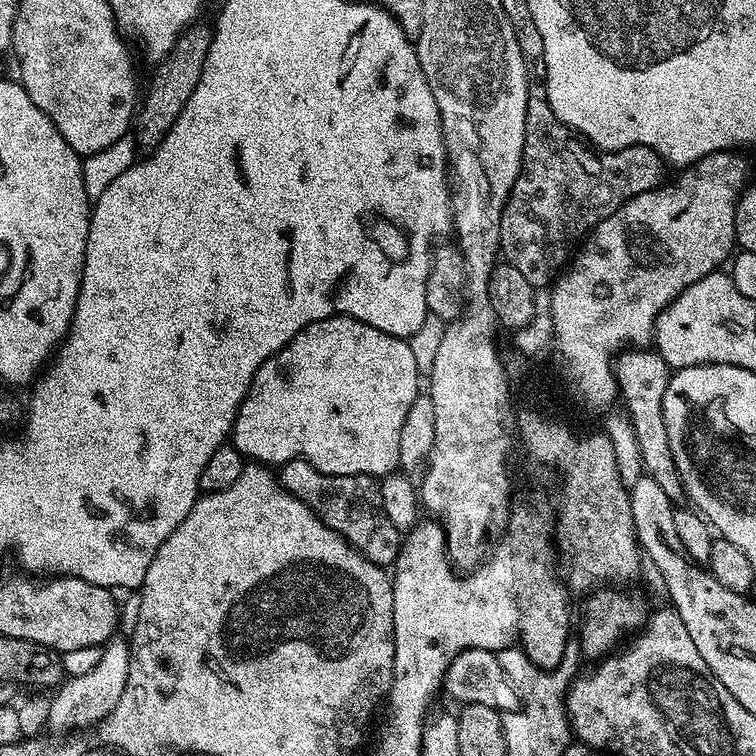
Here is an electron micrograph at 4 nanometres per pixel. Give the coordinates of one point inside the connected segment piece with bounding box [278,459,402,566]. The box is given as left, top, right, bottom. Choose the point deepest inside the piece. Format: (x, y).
(352, 505)

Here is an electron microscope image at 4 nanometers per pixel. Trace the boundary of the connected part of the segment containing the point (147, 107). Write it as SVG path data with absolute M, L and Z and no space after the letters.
M196 22L185 28L170 46L163 60L155 65L156 73L152 76L152 85L145 96L143 93L142 103L134 116L136 146L141 153L152 153L164 141L178 114L182 114L182 106L186 106L190 94L194 94L194 86L198 86L202 78L202 66L206 66L206 54L210 50L213 29L200 23Z

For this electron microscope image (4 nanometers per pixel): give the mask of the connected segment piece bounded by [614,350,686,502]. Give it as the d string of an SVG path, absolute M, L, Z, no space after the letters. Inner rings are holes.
M628 350L615 357L614 371L619 399L621 401L624 399L623 407L632 420L634 432L637 435L643 467L662 486L662 490L671 501L679 501L679 496L683 497L686 489L680 482L680 475L668 445L664 417L664 395L670 379L668 363L655 350Z

